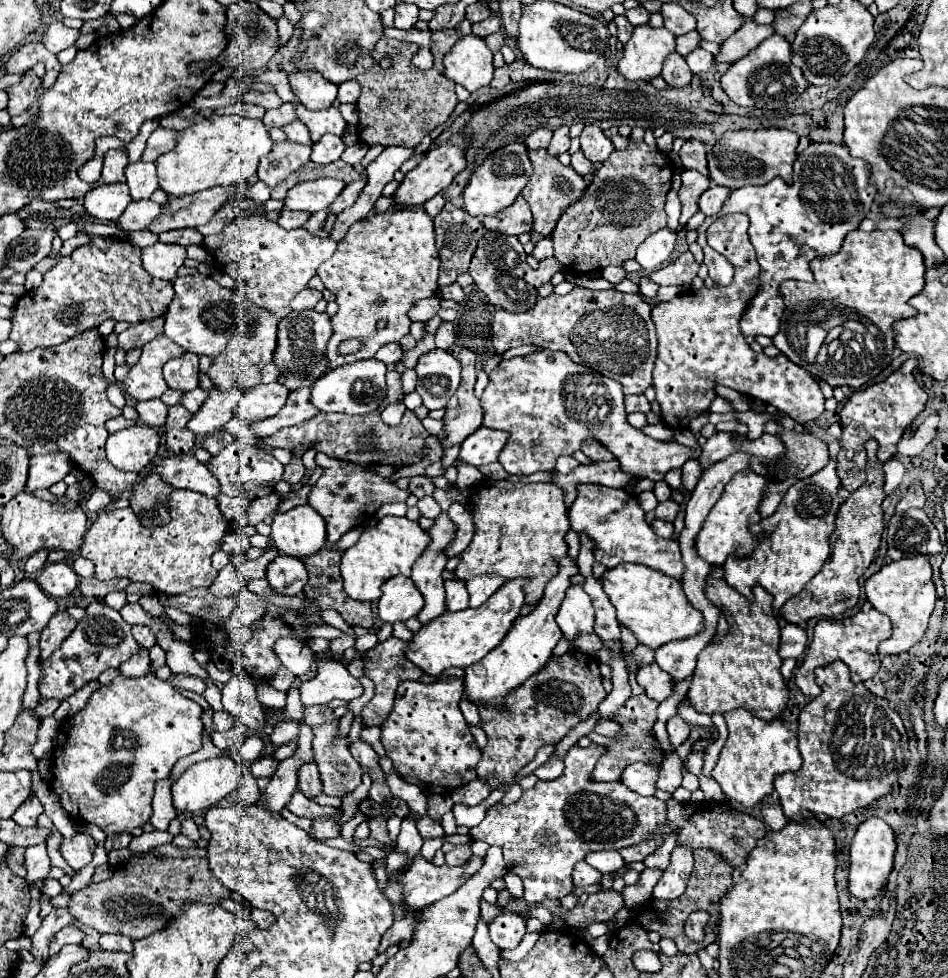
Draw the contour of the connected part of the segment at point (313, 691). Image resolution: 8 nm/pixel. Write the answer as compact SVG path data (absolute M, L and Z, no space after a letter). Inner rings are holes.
M320 659L320 663L326 665L318 669L318 677L300 687L300 699L304 705L324 705L334 699L349 702L362 695L363 686L346 667L340 667L338 661L330 659Z

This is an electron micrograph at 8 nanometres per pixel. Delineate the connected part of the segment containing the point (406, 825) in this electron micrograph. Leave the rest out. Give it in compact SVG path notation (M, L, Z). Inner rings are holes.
M410 813L410 817L406 817L402 821L402 831L398 835L398 841L396 841L396 851L398 853L406 853L408 855L408 863L404 869L408 869L412 865L412 859L416 859L416 855L420 855L420 849L422 849L422 843L424 839L420 837L418 829L416 829L416 821L412 819L416 813Z

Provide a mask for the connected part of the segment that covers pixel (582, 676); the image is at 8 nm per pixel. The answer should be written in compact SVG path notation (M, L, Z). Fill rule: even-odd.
M570 649L564 655L552 657L544 669L532 679L526 679L522 687L508 695L508 711L492 711L492 707L478 707L480 727L488 737L488 745L482 749L482 759L476 765L478 777L490 787L500 789L514 783L516 773L528 765L536 751L546 743L558 743L572 727L584 721L606 697L600 683L598 661L590 655Z

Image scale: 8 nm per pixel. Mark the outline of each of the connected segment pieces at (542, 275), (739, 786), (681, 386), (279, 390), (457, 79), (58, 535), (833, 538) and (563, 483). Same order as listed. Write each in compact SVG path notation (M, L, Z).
M496 231L484 233L482 241L478 243L478 247L472 255L472 263L468 269L470 277L474 279L478 289L490 299L490 303L504 309L504 311L512 311L512 313L528 311L530 307L534 307L538 287L542 283L548 283L550 277L558 271L564 271L564 267L560 267L560 263L554 257L548 261L540 261L540 267L532 269L526 263L526 253L524 253L518 237L500 235Z
M744 709L724 713L728 725L728 739L718 755L718 763L712 769L712 777L720 783L722 791L742 803L746 809L760 803L766 795L774 791L774 777L784 771L798 771L802 765L802 757L798 751L796 733L784 727L782 719L772 723L764 723Z
M742 213L722 215L708 227L708 245L726 258L735 258L734 279L728 287L714 285L712 289L688 291L684 295L676 295L670 301L658 303L650 311L650 317L656 325L656 337L658 337L658 357L656 357L656 367L652 372L652 385L655 390L655 399L662 407L664 423L674 429L688 427L690 419L708 411L710 403L716 397L716 385L730 387L742 395L760 399L766 405L774 405L782 413L790 415L796 423L812 421L824 413L824 395L808 371L794 365L784 355L766 357L764 353L754 353L740 331L740 317L760 287L760 279L758 279L760 267L756 261L754 247L750 243L748 228L749 218Z
M276 381L268 385L254 385L244 391L244 397L240 399L240 405L236 407L234 415L246 421L262 421L274 417L284 407L286 397L288 389Z
M476 35L458 39L444 55L442 63L446 79L454 79L454 83L462 85L470 93L486 87L492 81L492 51L486 47L484 39Z
M22 491L14 499L10 499L6 503L6 507L2 509L2 535L6 537L8 545L14 549L6 557L8 561L26 559L34 551L40 551L40 549L50 549L50 551L62 549L68 553L76 553L78 547L82 545L84 533L86 533L86 515L84 515L82 507L68 513L68 511L52 505L50 501L36 497L34 493Z
M870 439L866 443L868 453L868 469L866 469L866 483L856 489L838 509L836 513L836 529L830 535L830 557L828 563L822 565L822 569L816 573L816 577L804 587L802 593L792 597L790 601L780 607L778 617L786 623L800 625L802 621L814 619L818 615L830 617L840 615L848 609L852 609L858 603L858 581L864 575L864 571L870 567L870 563L876 557L876 551L880 547L880 537L884 531L884 515L882 515L882 501L884 501L884 471L882 463L876 457L878 443Z
M594 461L594 463L586 463L576 467L570 473L558 473L558 471L550 471L552 473L552 483L558 485L564 495L568 507L574 503L576 499L576 487L582 483L598 483L598 485L606 485L606 487L614 487L614 489L624 489L628 485L630 479L634 479L634 475L628 475L620 469L620 463L616 461Z

